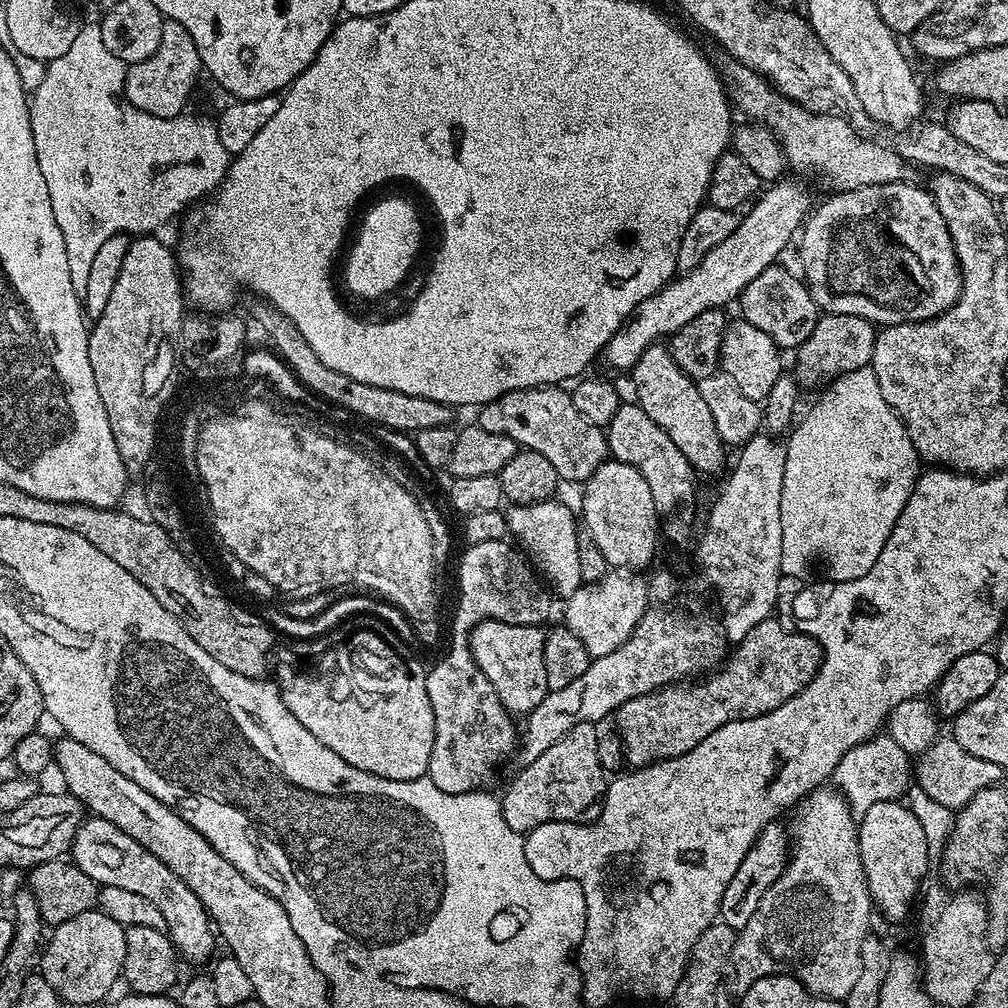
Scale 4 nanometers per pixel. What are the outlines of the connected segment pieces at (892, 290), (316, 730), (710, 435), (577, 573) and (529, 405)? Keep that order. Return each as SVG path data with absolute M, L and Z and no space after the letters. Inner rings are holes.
M901 182L882 186L866 186L849 192L838 192L829 197L829 200L824 200L817 208L815 205L811 209L798 236L800 264L804 267L802 279L808 285L810 294L821 313L854 314L858 318L872 321L877 326L887 326L889 324L907 324L914 320L929 320L935 316L941 316L946 309L954 306L954 302L960 296L960 267L956 261L956 251L952 245L950 230L946 230L946 222L942 218L942 214L938 214L938 206L927 187L915 188L912 182Z
M305 674L301 680L288 680L288 693L283 697L290 714L294 714L294 718L298 718L298 722L302 722L302 726L306 726L306 730L310 730L310 734L314 734L314 738L318 738L318 742L322 742L322 746L330 746L330 750L334 750L334 754L338 754L338 758L342 758L342 762L363 772L374 774L378 778L423 780L427 777L430 754L434 750L434 710L430 706L430 694L426 694L424 680L416 680L416 684L412 684L412 692L408 692L408 688L400 688L400 692L396 692L396 696L392 696L392 700L380 700L380 704L376 704L376 712L368 712L368 708L360 708L360 704L356 704L356 700L352 700L352 696L348 696L348 692L340 692L340 688L336 688L336 692L332 692L332 680L326 679L323 674L317 674L317 676Z
M663 343L652 344L638 358L638 362L630 370L632 384L636 387L635 403L674 441L674 446L686 454L686 462L697 473L716 472L724 464L726 445L714 427L714 417L706 407L702 394L698 394L698 383L686 375L674 362Z
M553 498L533 504L513 504L507 509L506 515L509 533L520 539L519 547L530 557L543 579L556 587L560 598L566 598L584 584L584 579L578 566L578 520L577 517L576 520L572 517L572 512L566 505L559 504L558 501L559 499Z
M563 387L519 388L483 405L479 412L479 428L490 430L494 434L506 434L514 438L514 442L521 449L532 448L542 454L542 458L553 464L561 481L586 481L594 474L594 470L598 470L600 464L609 459L605 429L582 418L582 414L574 410L571 391Z

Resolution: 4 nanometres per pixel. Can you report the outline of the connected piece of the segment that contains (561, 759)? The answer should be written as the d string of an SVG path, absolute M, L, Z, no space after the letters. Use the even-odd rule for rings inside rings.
M596 724L574 726L546 754L534 758L534 762L523 765L520 773L513 778L500 800L500 809L506 822L521 834L533 832L546 822L574 822L575 824L593 824L602 814L604 796L608 792L609 777L604 777L604 768L600 765L600 740L596 737Z

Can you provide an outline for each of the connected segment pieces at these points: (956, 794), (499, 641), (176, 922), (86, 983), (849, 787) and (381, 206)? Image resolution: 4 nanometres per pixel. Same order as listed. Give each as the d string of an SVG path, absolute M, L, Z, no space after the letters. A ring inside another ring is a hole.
M938 738L914 760L914 780L918 787L930 794L934 802L942 802L942 806L953 810L966 807L978 790L999 785L1000 779L1005 779L1005 776L1006 773L994 766L994 762L986 762L986 758L974 758L970 750L962 750L962 746L958 746L958 742L951 738Z
M481 620L474 629L476 665L490 678L490 686L494 686L504 709L516 718L527 717L550 691L550 670L544 656L546 632L538 625Z
M92 816L85 819L72 839L70 859L80 867L82 874L89 876L98 886L118 886L122 890L142 894L142 898L154 902L162 918L166 918L166 931L172 945L187 963L189 960L192 964L207 965L213 959L212 951L218 945L218 936L198 894L194 894L194 890L190 890L190 886L186 886L186 882L182 882L174 870L150 854L150 850L134 842L130 834L118 830L118 826L106 822L101 816ZM108 868L112 868L112 877L108 877Z
M99 910L78 914L78 918L70 918L51 929L52 937L49 935L43 945L38 968L65 1005L96 1004L109 999L108 991L116 980L118 984L124 970L124 930L123 924Z
M878 734L843 755L833 772L832 782L845 796L853 815L859 818L870 806L905 795L912 782L912 762L907 749L898 746L887 734Z
M380 200L364 216L346 260L344 280L356 296L372 300L392 291L409 272L422 244L422 222L408 200Z

